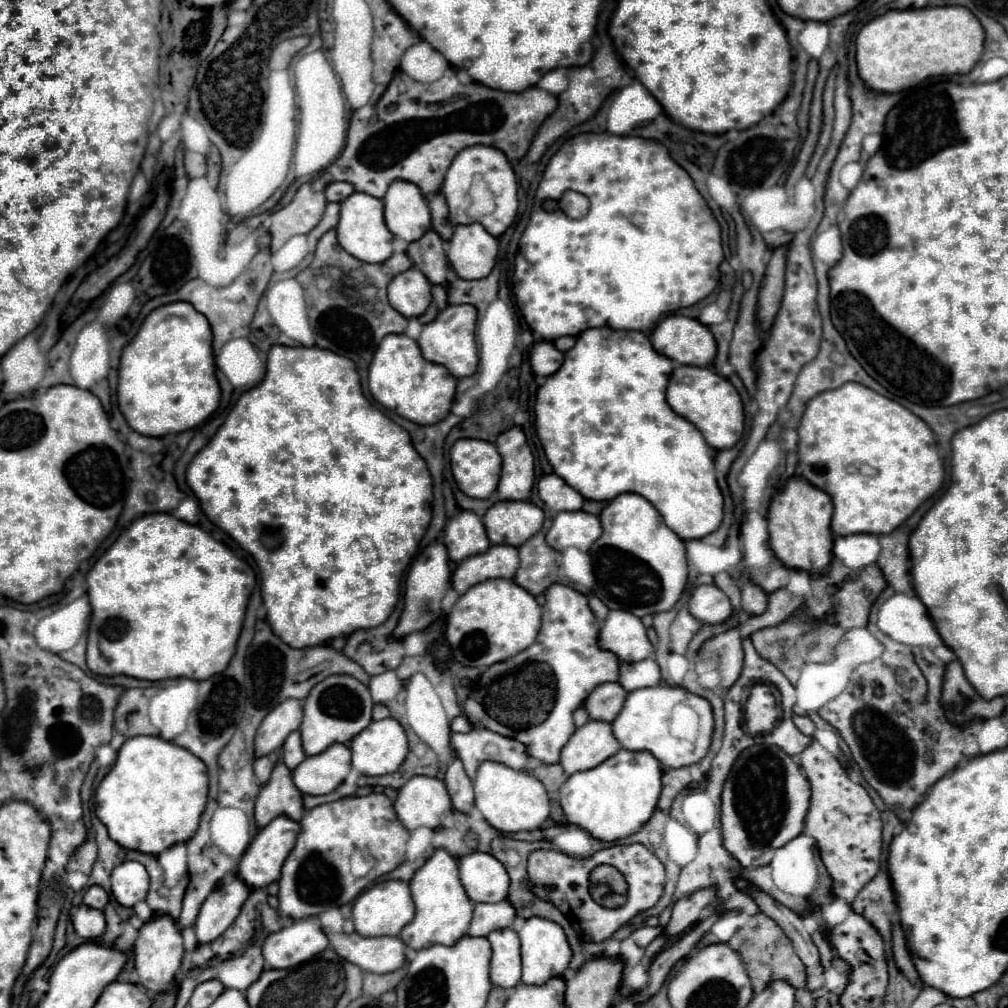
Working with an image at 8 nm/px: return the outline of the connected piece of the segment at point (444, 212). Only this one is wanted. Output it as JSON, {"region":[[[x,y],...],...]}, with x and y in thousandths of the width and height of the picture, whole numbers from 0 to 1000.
{"region":[[[431,191],[431,193],[425,193],[423,199],[425,199],[427,211],[429,211],[429,227],[431,227],[440,239],[444,239],[444,237],[448,235],[450,225],[448,225],[446,219],[444,219],[444,203],[442,203],[440,193],[438,193],[438,191]]]}

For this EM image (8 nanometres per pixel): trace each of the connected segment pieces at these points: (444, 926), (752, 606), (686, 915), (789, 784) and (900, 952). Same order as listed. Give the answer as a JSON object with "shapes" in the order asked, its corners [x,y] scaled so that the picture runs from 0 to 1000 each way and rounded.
{"shapes":[[[[435,842],[409,870],[407,874],[409,892],[413,898],[413,910],[397,924],[397,932],[407,941],[423,941],[429,938],[450,938],[464,926],[464,918],[468,912],[470,896],[464,892],[456,870],[454,870],[454,854],[444,848],[440,842]]],[[[740,576],[736,580],[736,604],[740,610],[754,610],[762,600],[762,590],[756,582],[752,582],[746,576]]],[[[690,884],[690,888],[687,888],[687,892],[671,894],[669,902],[667,902],[667,910],[665,910],[663,918],[659,920],[659,928],[663,932],[677,928],[681,922],[685,922],[685,918],[688,918],[692,914],[694,906],[706,896],[706,892],[708,892],[708,884]]],[[[746,739],[730,753],[716,785],[718,842],[738,860],[758,860],[770,842],[778,840],[798,822],[804,779],[796,763],[774,741]]],[[[891,916],[887,918],[887,926],[885,928],[887,928],[885,930],[885,936],[887,936],[887,951],[889,951],[891,961],[903,971],[903,975],[913,977],[913,969],[911,969],[911,965],[907,961],[907,955],[905,955],[905,949],[903,949],[899,932],[897,932],[897,924],[895,924],[895,920]]]]}

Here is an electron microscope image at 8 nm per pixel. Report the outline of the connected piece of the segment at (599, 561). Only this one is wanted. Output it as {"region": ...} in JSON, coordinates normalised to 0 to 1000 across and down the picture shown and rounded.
{"region":[[[617,489],[595,509],[597,531],[585,543],[589,563],[589,588],[603,604],[623,606],[631,612],[665,606],[675,594],[681,574],[679,537],[659,521],[645,497],[631,489]]]}

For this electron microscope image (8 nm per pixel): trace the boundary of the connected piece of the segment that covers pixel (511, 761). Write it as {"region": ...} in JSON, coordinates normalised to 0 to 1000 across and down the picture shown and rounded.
{"region":[[[468,723],[466,727],[448,727],[448,745],[460,757],[466,773],[472,771],[472,763],[480,755],[498,757],[506,763],[520,763],[524,751],[520,739],[510,733],[492,729],[484,723]]]}

